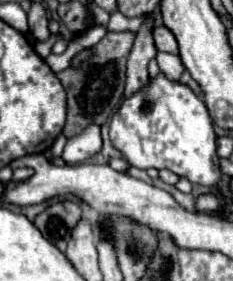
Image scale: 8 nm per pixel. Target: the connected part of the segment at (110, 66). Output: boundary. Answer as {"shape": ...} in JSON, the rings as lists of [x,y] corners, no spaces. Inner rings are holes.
{"shape":[[[108,32],[96,46],[90,48],[88,60],[84,60],[78,68],[70,66],[58,72],[58,80],[62,82],[68,94],[68,118],[62,132],[66,138],[82,134],[90,124],[104,126],[108,116],[112,116],[116,108],[122,104],[124,84],[126,84],[126,62],[134,46],[134,40],[136,40],[134,32]],[[94,98],[96,98],[96,108],[94,108]]]}

